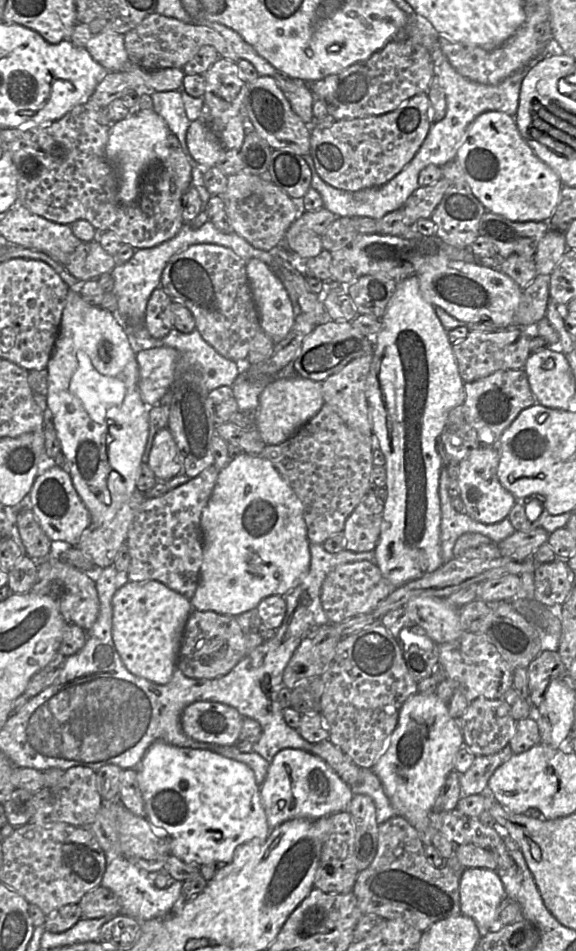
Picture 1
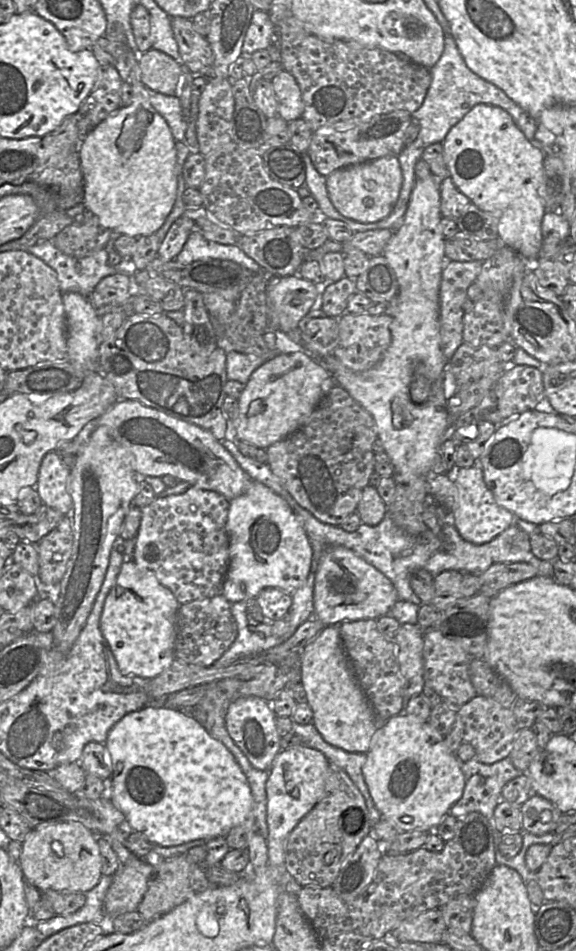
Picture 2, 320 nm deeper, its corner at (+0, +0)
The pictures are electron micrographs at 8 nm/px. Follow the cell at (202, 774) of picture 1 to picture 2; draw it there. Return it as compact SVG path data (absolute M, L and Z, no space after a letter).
M150 705L140 710L130 712L119 720L109 731L104 743L107 757L111 759L113 774L111 783L113 787L112 802L125 815L128 826L134 832L142 833L153 844L162 847L178 846L197 839L212 839L218 836L226 836L231 829L237 826L244 827L248 837L247 851L251 868L262 868L268 864L268 846L266 839L253 827L253 797L248 780L232 753L208 733L208 731L189 713L165 706Z

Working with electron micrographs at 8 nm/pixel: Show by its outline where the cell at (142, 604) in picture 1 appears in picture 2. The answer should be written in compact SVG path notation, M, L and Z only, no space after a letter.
M125 559L123 562L120 572L116 578L116 581L111 588L102 611L100 618L100 629L106 639L108 646L116 660L120 672L128 677L140 677L144 679L153 679L164 671L166 671L173 663L176 658L176 639L177 639L177 617L180 608L180 603L171 592L170 589L160 583L154 572L145 568L139 568L132 559Z

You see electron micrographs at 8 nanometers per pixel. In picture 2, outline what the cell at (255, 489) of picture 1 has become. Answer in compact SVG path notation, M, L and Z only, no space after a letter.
M252 480L250 481L248 488L245 490L243 494L230 500L226 530L230 541L229 567L221 595L223 595L230 603L253 600L263 589L270 587L281 589L286 593L292 595L297 589L301 588L305 584L310 573L312 564L312 546L310 544L310 541L302 523L295 515L289 504L282 497L280 497L274 491L272 491L269 487L267 487L261 482Z

